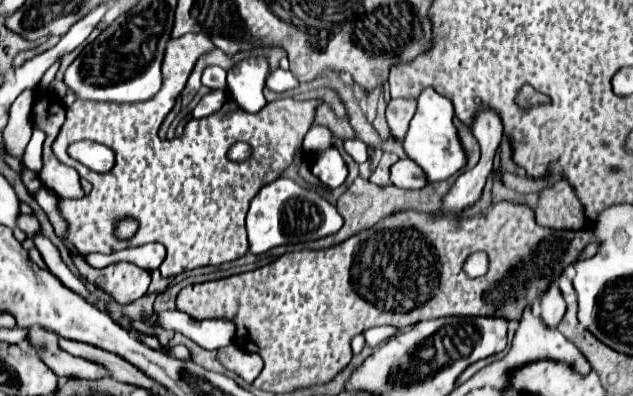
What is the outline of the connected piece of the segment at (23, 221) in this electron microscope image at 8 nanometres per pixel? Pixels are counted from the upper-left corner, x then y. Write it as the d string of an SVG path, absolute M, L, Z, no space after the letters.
M22 214L22 216L18 218L18 226L20 226L20 230L22 230L28 238L34 238L36 234L40 234L40 222L38 222L36 216L26 216L26 214Z

